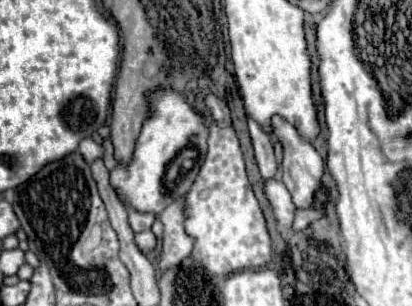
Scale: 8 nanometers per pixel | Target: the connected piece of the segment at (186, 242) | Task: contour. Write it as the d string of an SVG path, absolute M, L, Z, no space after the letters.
M182 199L174 201L166 211L162 211L160 221L164 223L164 249L160 257L160 269L164 271L166 267L174 267L174 263L180 263L186 259L192 251L194 239L190 239L184 231L184 209L182 209Z

